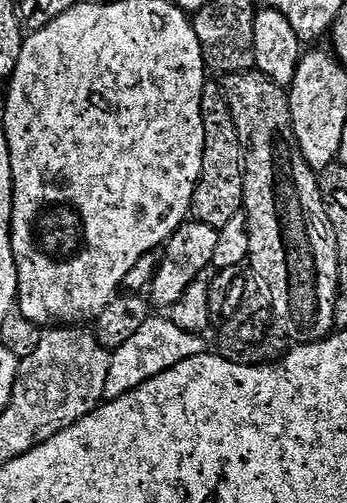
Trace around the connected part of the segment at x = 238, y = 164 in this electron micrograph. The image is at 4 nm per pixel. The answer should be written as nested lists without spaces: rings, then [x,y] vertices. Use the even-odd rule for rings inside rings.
[[[208,82],[201,98],[203,125],[205,126],[205,150],[203,165],[195,193],[191,199],[190,215],[198,223],[223,228],[229,218],[240,215],[243,207],[243,144],[233,122],[233,114],[227,105],[220,85]]]

